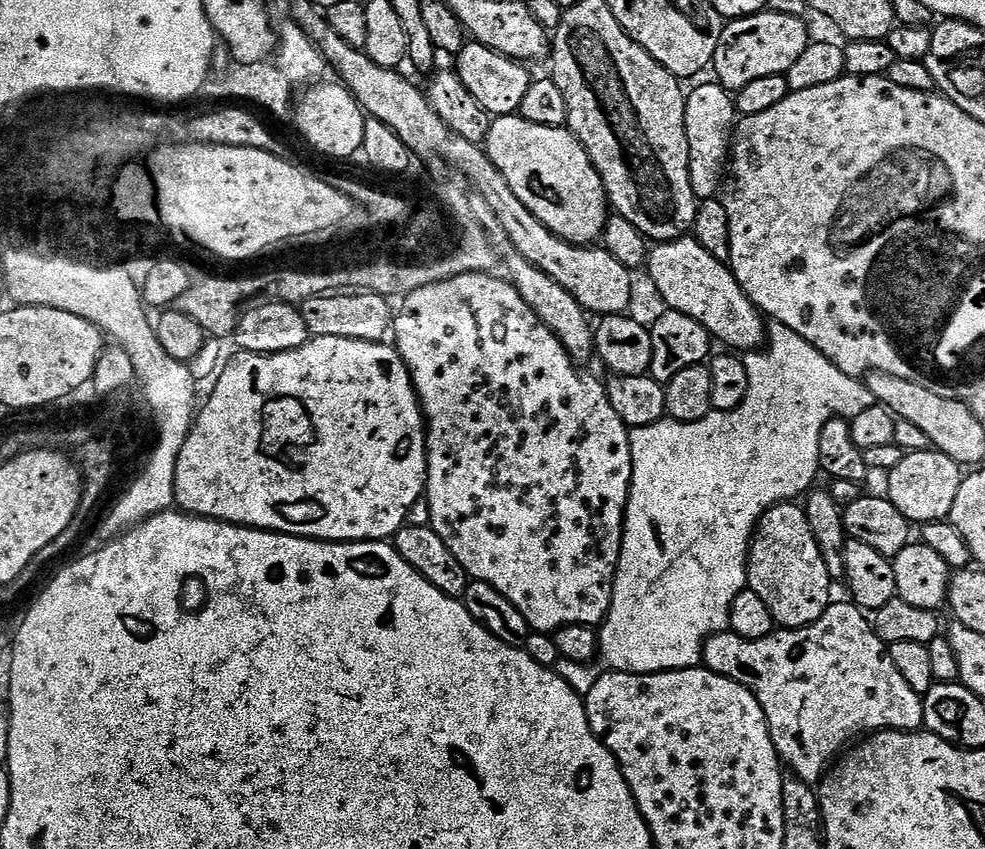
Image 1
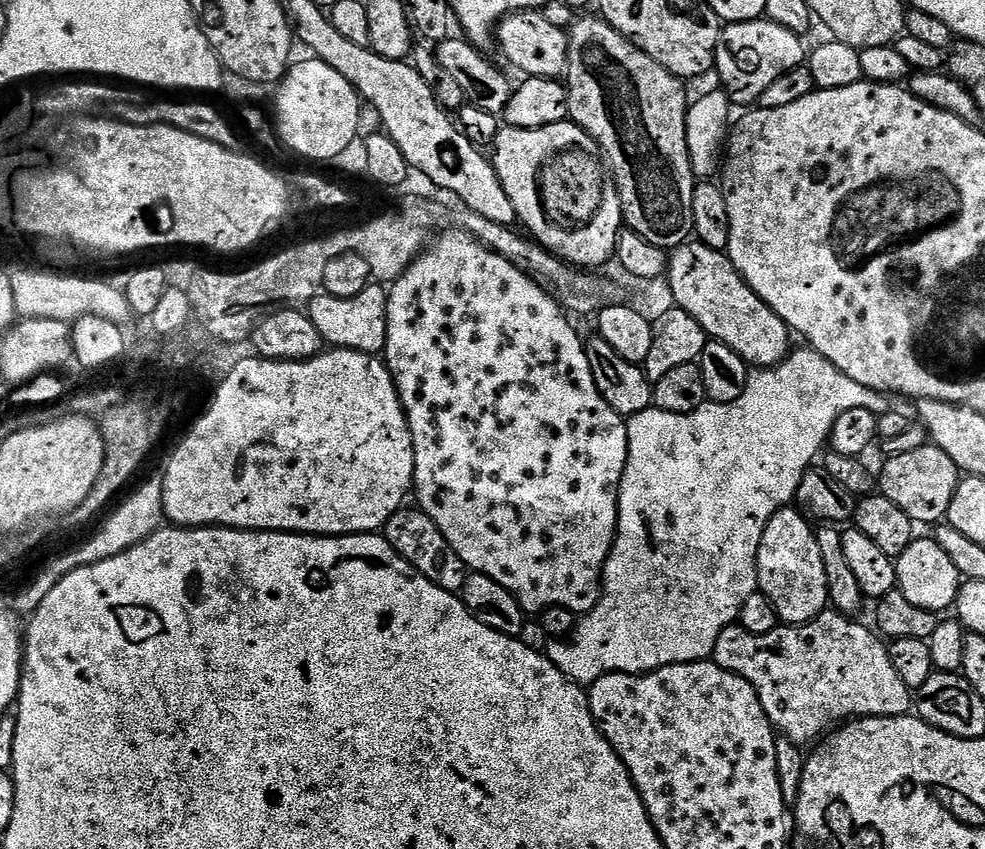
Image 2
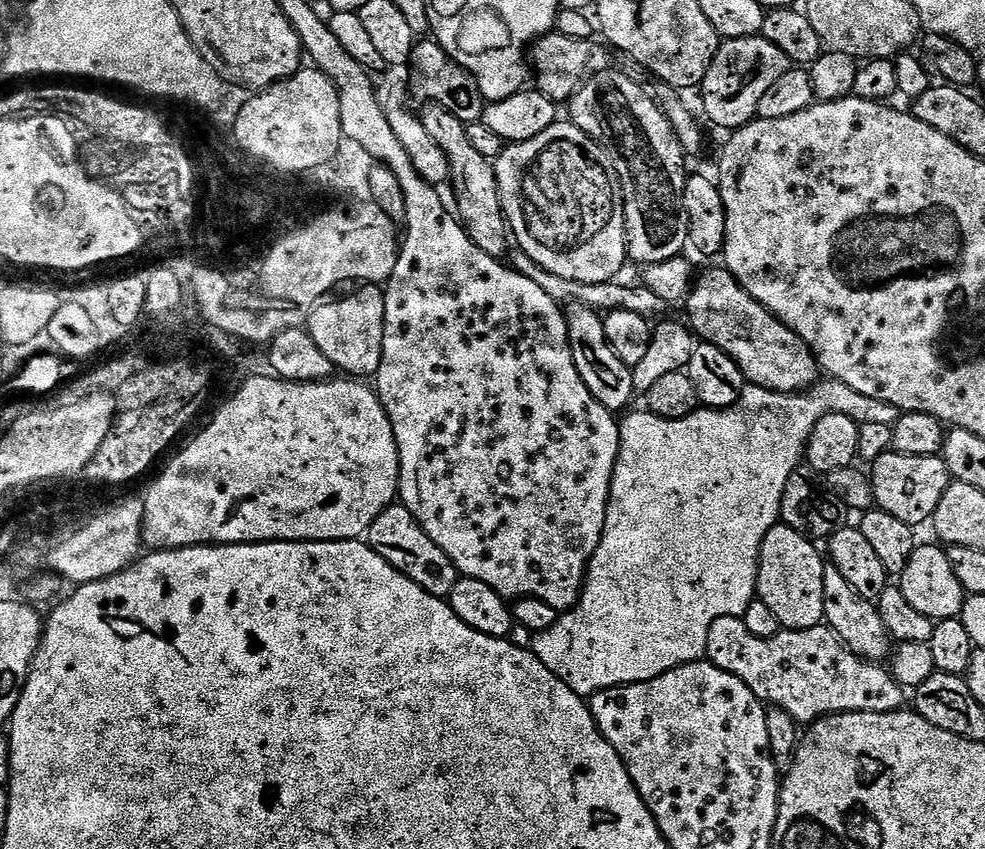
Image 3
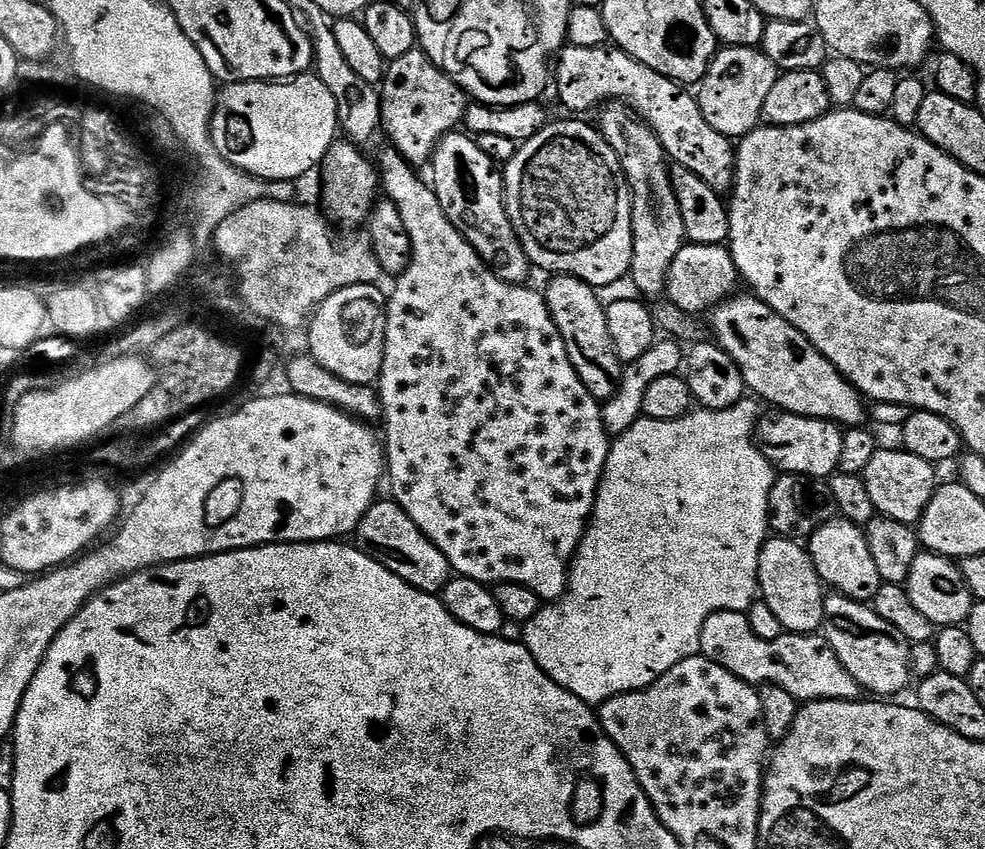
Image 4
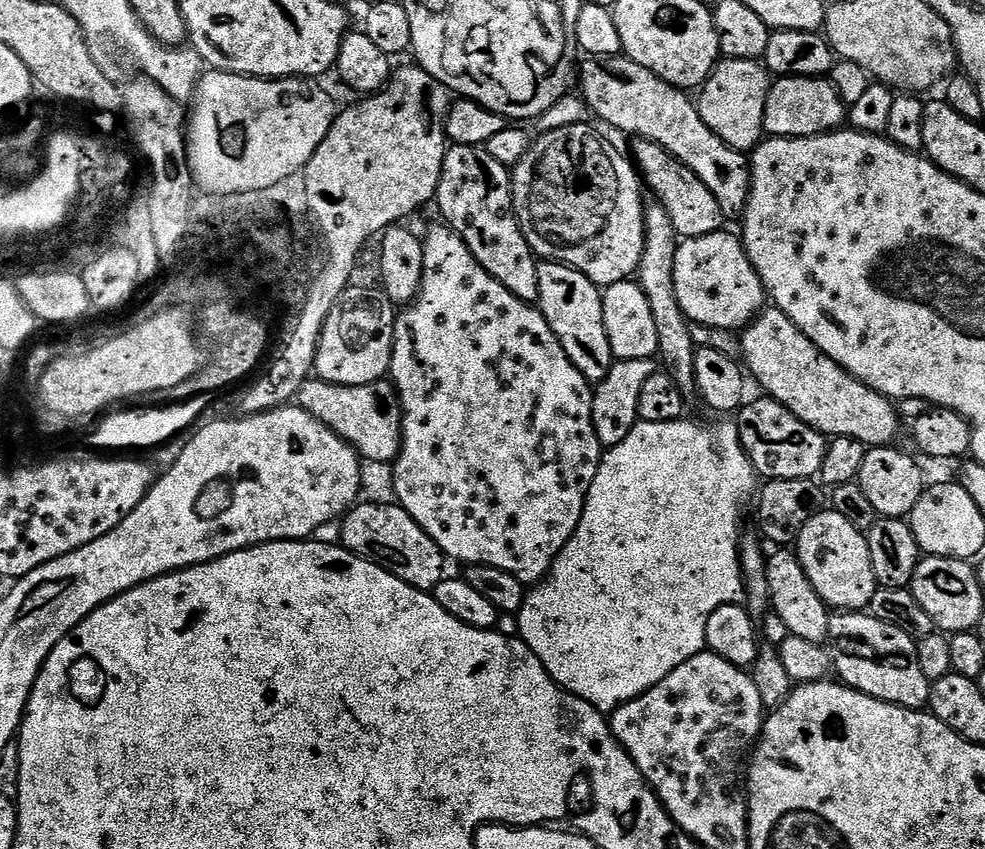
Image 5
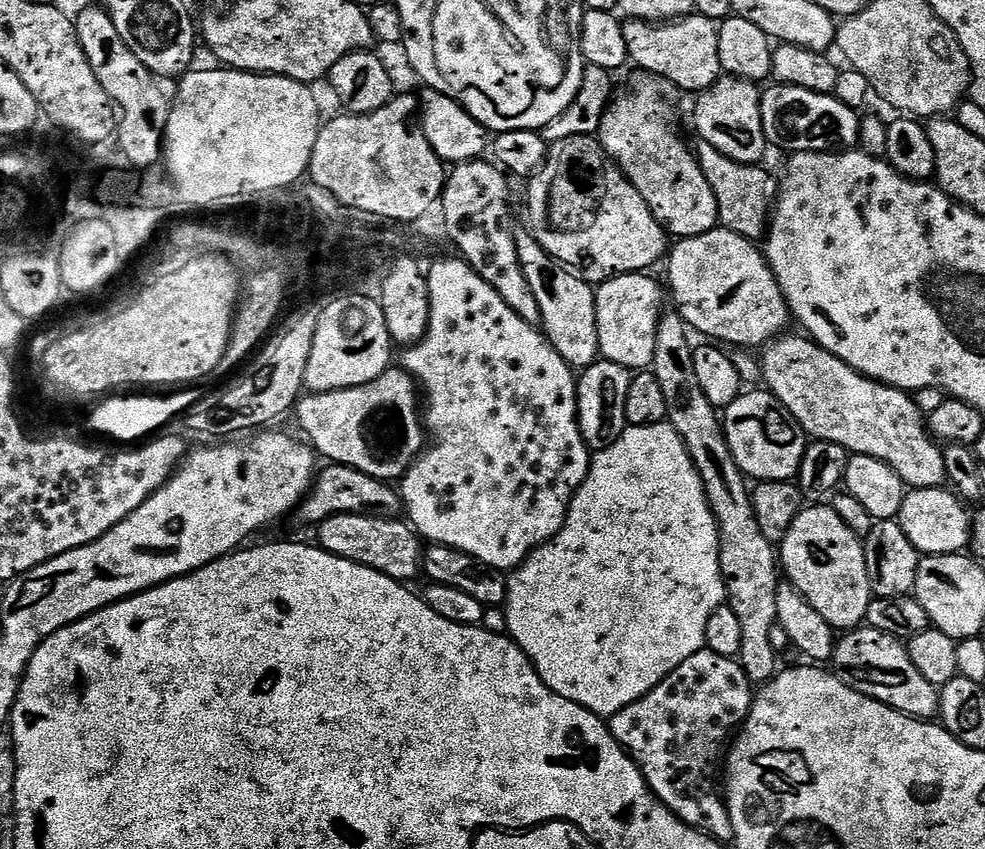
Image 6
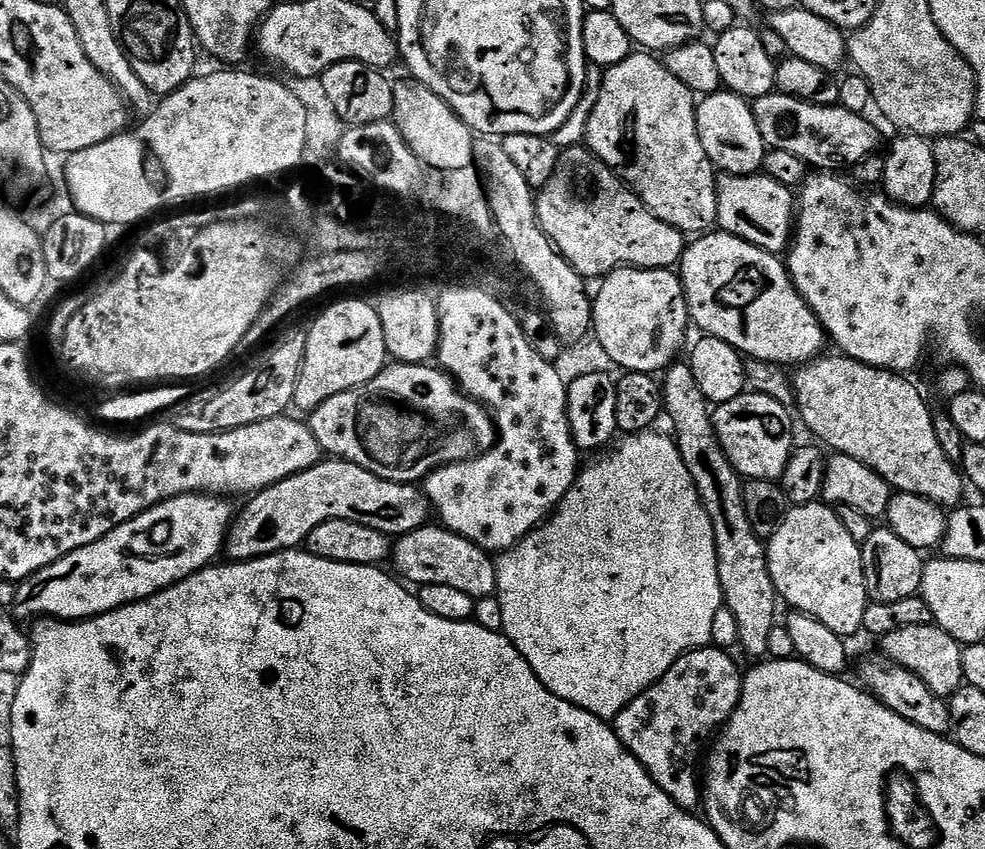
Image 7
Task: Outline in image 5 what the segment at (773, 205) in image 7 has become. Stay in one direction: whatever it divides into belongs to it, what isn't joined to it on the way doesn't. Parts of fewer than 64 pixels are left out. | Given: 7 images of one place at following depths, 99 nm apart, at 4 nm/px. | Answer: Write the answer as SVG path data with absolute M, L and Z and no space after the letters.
M626 55L619 56L597 56L583 61L584 69L579 69L580 92L584 95L584 104L600 120L605 120L612 128L617 128L620 132L629 132L632 138L649 140L658 146L662 146L674 159L682 162L694 173L714 194L714 202L718 202L718 210L725 221L739 221L744 214L744 208L748 204L748 185L750 183L750 168L745 157L738 150L734 150L706 122L702 122L700 112L695 103L687 100L685 93L674 85L668 84L662 78L658 78L646 66L638 66Z

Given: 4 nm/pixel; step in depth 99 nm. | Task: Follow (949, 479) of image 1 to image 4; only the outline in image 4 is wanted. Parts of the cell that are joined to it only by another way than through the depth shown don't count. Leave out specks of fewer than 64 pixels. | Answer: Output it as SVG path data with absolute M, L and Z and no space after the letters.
M881 447L874 454L874 458L870 458L870 466L866 466L862 477L866 490L869 491L870 501L879 515L912 526L919 521L931 502L932 495L936 493L936 472L937 469L930 462L926 462L926 458L918 458L903 450L895 452L892 448Z

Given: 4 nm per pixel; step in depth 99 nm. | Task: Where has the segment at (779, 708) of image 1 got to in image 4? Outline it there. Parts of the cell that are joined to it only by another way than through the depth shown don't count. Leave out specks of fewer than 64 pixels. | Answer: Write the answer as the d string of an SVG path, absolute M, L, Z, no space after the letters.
M722 610L721 612L710 613L702 626L699 655L705 656L710 662L714 662L726 670L730 670L730 674L734 674L739 680L745 680L747 684L753 686L766 684L786 685L788 692L797 702L810 700L858 700L862 696L860 683L852 677L850 670L846 670L846 666L842 666L838 654L834 654L834 650L830 647L827 640L824 639L823 635L793 632L789 636L783 634L776 641L767 641L765 638L760 638L751 629L747 615L742 612Z

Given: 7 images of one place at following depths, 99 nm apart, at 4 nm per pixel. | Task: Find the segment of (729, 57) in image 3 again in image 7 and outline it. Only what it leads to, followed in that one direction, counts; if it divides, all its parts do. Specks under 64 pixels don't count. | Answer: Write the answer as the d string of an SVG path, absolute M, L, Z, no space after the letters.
M729 90L713 92L697 103L696 121L698 138L702 138L713 168L730 176L755 176L763 169L766 145L747 99Z

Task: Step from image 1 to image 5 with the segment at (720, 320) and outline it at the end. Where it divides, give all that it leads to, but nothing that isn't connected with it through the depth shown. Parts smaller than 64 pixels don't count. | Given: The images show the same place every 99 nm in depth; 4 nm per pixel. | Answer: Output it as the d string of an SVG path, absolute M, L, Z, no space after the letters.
M765 307L743 329L740 342L742 360L751 379L753 376L771 399L789 408L814 430L828 438L854 438L866 446L888 446L895 441L892 439L902 427L896 404L881 392L867 388L861 380L855 380L845 368L839 368L829 356L822 354L781 308Z

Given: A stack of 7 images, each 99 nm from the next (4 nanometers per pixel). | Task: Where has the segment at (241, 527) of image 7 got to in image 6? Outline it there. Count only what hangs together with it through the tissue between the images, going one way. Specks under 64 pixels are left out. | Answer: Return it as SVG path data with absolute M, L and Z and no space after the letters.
M329 463L327 467L325 472L323 469L317 475L298 509L298 516L311 526L318 526L334 514L362 514L395 520L404 512L400 493L391 483L375 480L372 476L362 474L357 468L348 468L344 464Z

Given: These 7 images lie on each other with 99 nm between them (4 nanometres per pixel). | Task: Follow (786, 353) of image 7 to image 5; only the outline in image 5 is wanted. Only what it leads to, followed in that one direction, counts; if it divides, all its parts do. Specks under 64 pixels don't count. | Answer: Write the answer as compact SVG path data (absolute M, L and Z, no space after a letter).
M727 230L690 236L677 243L674 290L678 306L692 324L724 331L743 329L766 307L764 284L746 254L741 237L731 236Z

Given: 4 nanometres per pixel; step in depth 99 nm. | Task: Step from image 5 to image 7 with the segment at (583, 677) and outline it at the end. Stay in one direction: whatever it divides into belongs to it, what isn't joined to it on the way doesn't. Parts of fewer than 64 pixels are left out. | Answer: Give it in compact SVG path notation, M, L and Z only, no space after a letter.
M656 430L637 432L623 437L624 441L613 450L609 456L601 458L597 464L583 469L577 476L574 486L562 498L555 512L540 525L539 528L523 536L514 547L507 552L501 552L495 557L496 562L496 595L500 600L500 620L502 631L508 641L515 646L530 662L534 674L558 698L594 714L605 722L615 721L616 716L634 698L638 698L650 686L654 686L687 652L697 648L707 648L712 644L714 630L714 614L724 607L724 595L718 578L718 558L714 542L714 526L700 501L698 490L694 486L694 478L690 478L690 470L686 470L686 462L682 462L682 454L676 447L671 435L659 436Z

